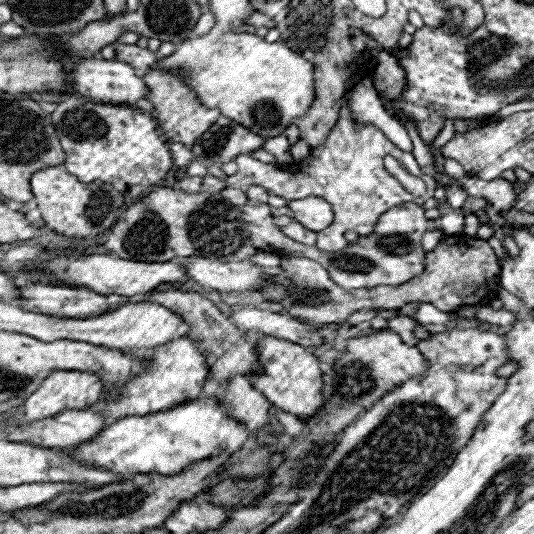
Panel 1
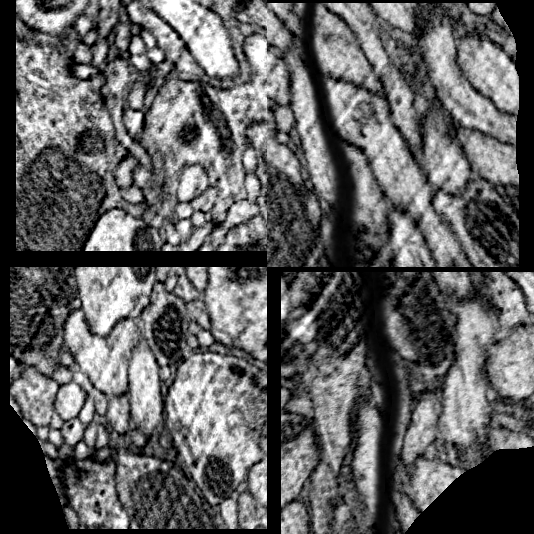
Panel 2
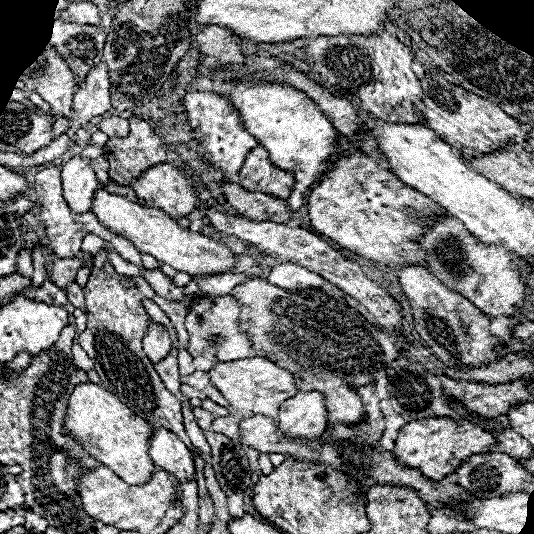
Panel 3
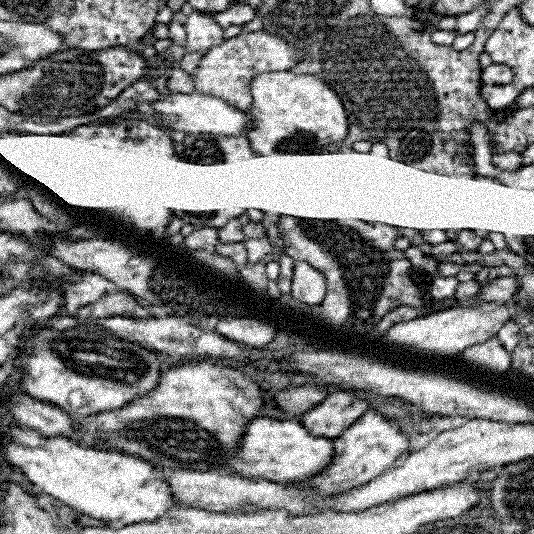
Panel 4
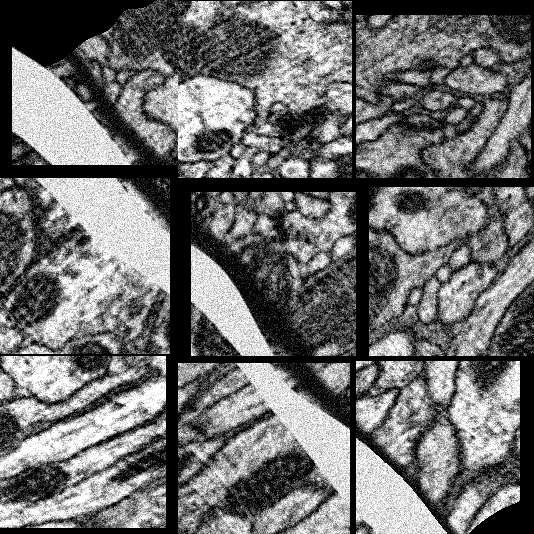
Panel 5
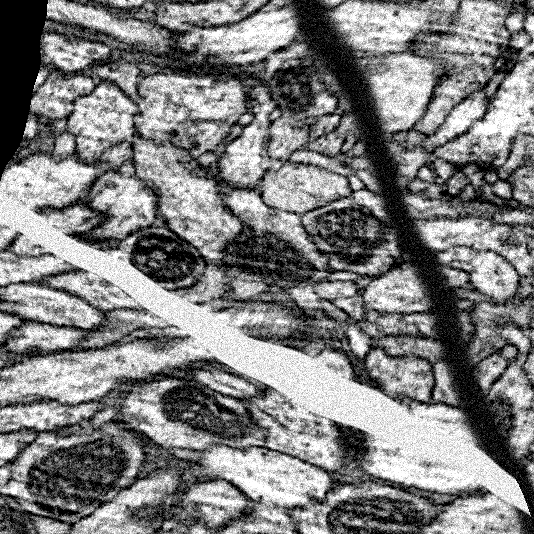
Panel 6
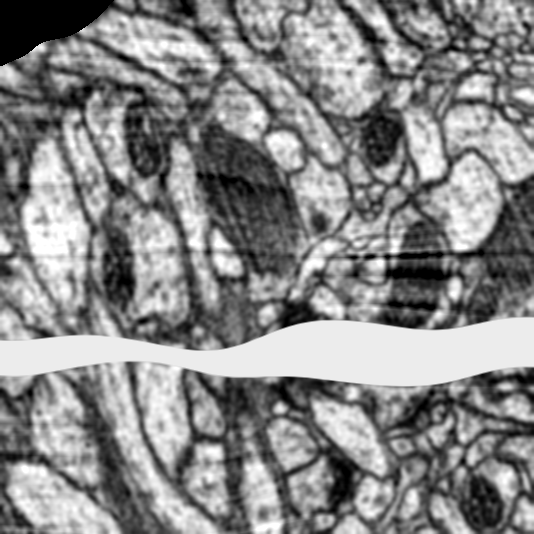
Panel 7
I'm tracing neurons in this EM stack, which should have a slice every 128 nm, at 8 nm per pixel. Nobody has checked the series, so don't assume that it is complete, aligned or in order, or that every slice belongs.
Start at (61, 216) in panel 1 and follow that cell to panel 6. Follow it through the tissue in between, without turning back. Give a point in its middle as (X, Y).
(106, 117)

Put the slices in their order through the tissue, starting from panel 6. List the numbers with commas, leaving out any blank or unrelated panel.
6, 3, 7, 4, 2, 5, 1

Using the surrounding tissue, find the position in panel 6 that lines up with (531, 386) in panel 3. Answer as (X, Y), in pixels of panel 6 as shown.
(50, 337)

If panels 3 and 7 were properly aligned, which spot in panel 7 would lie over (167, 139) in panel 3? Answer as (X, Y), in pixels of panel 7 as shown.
(276, 493)

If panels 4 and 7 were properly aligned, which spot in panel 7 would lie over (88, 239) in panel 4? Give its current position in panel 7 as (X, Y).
(234, 61)

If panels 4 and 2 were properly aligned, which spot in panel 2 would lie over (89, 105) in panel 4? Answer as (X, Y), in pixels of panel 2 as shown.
(171, 479)

